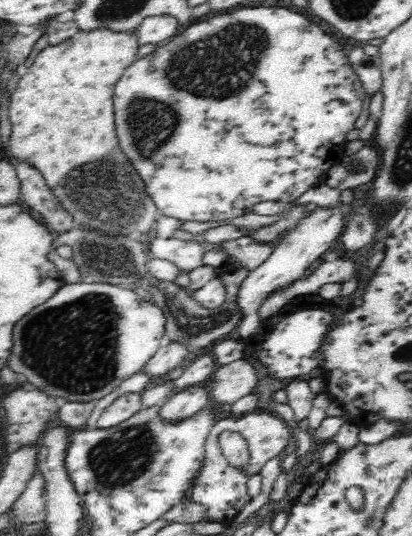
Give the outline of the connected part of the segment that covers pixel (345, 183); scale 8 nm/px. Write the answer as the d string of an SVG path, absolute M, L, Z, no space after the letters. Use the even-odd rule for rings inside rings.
M362 147L350 156L344 155L336 166L330 168L324 184L345 190L374 181L380 162L382 162L382 153L378 147Z

